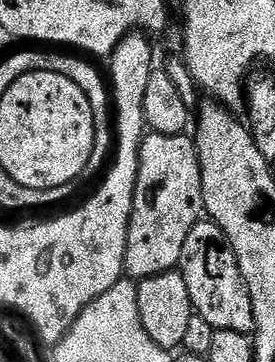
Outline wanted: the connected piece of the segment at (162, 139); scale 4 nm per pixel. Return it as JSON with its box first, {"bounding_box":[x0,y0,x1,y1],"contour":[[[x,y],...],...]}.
{"bounding_box":[124,131,204,281],"contour":[[[151,131],[143,136],[139,150],[133,213],[125,245],[124,272],[138,281],[174,271],[183,262],[185,241],[193,225],[204,218],[201,193],[201,161],[190,134],[166,135]]]}

